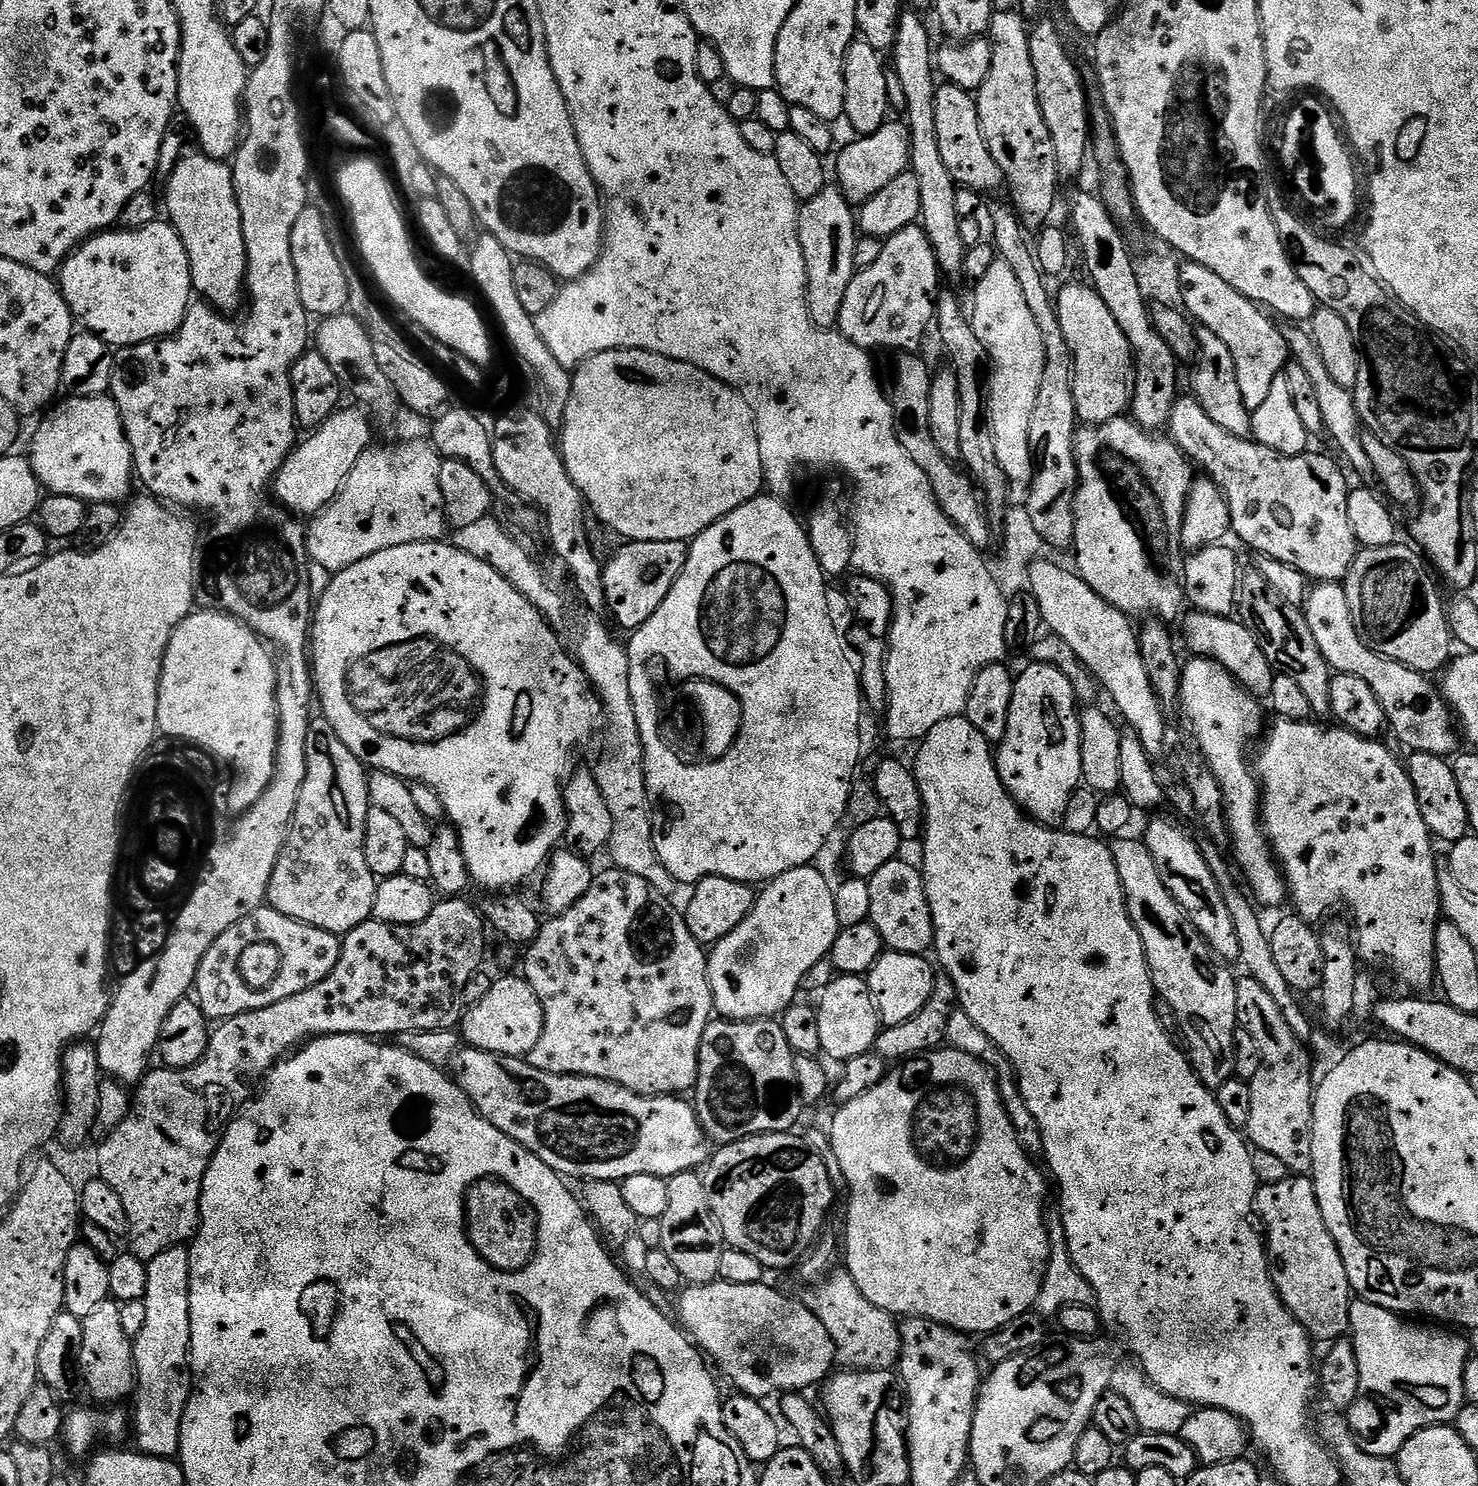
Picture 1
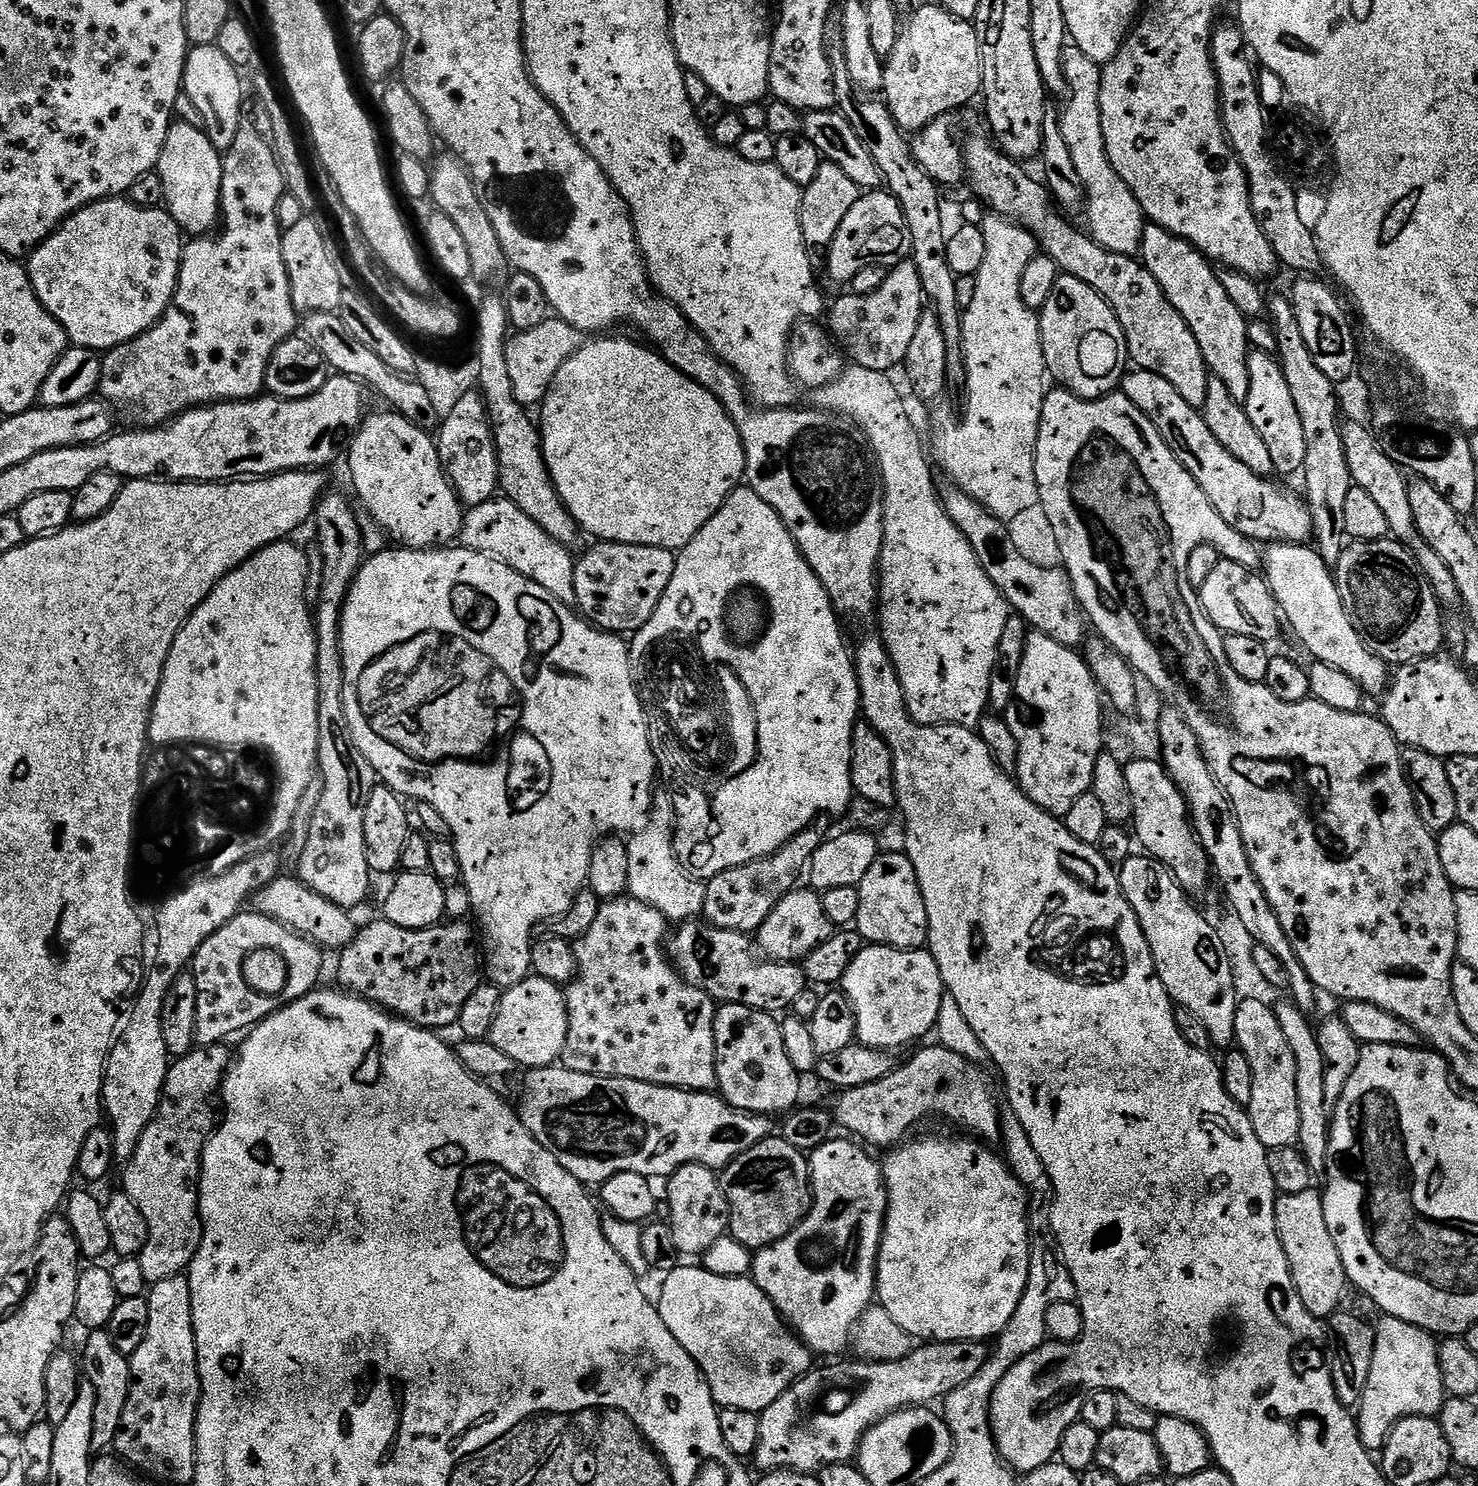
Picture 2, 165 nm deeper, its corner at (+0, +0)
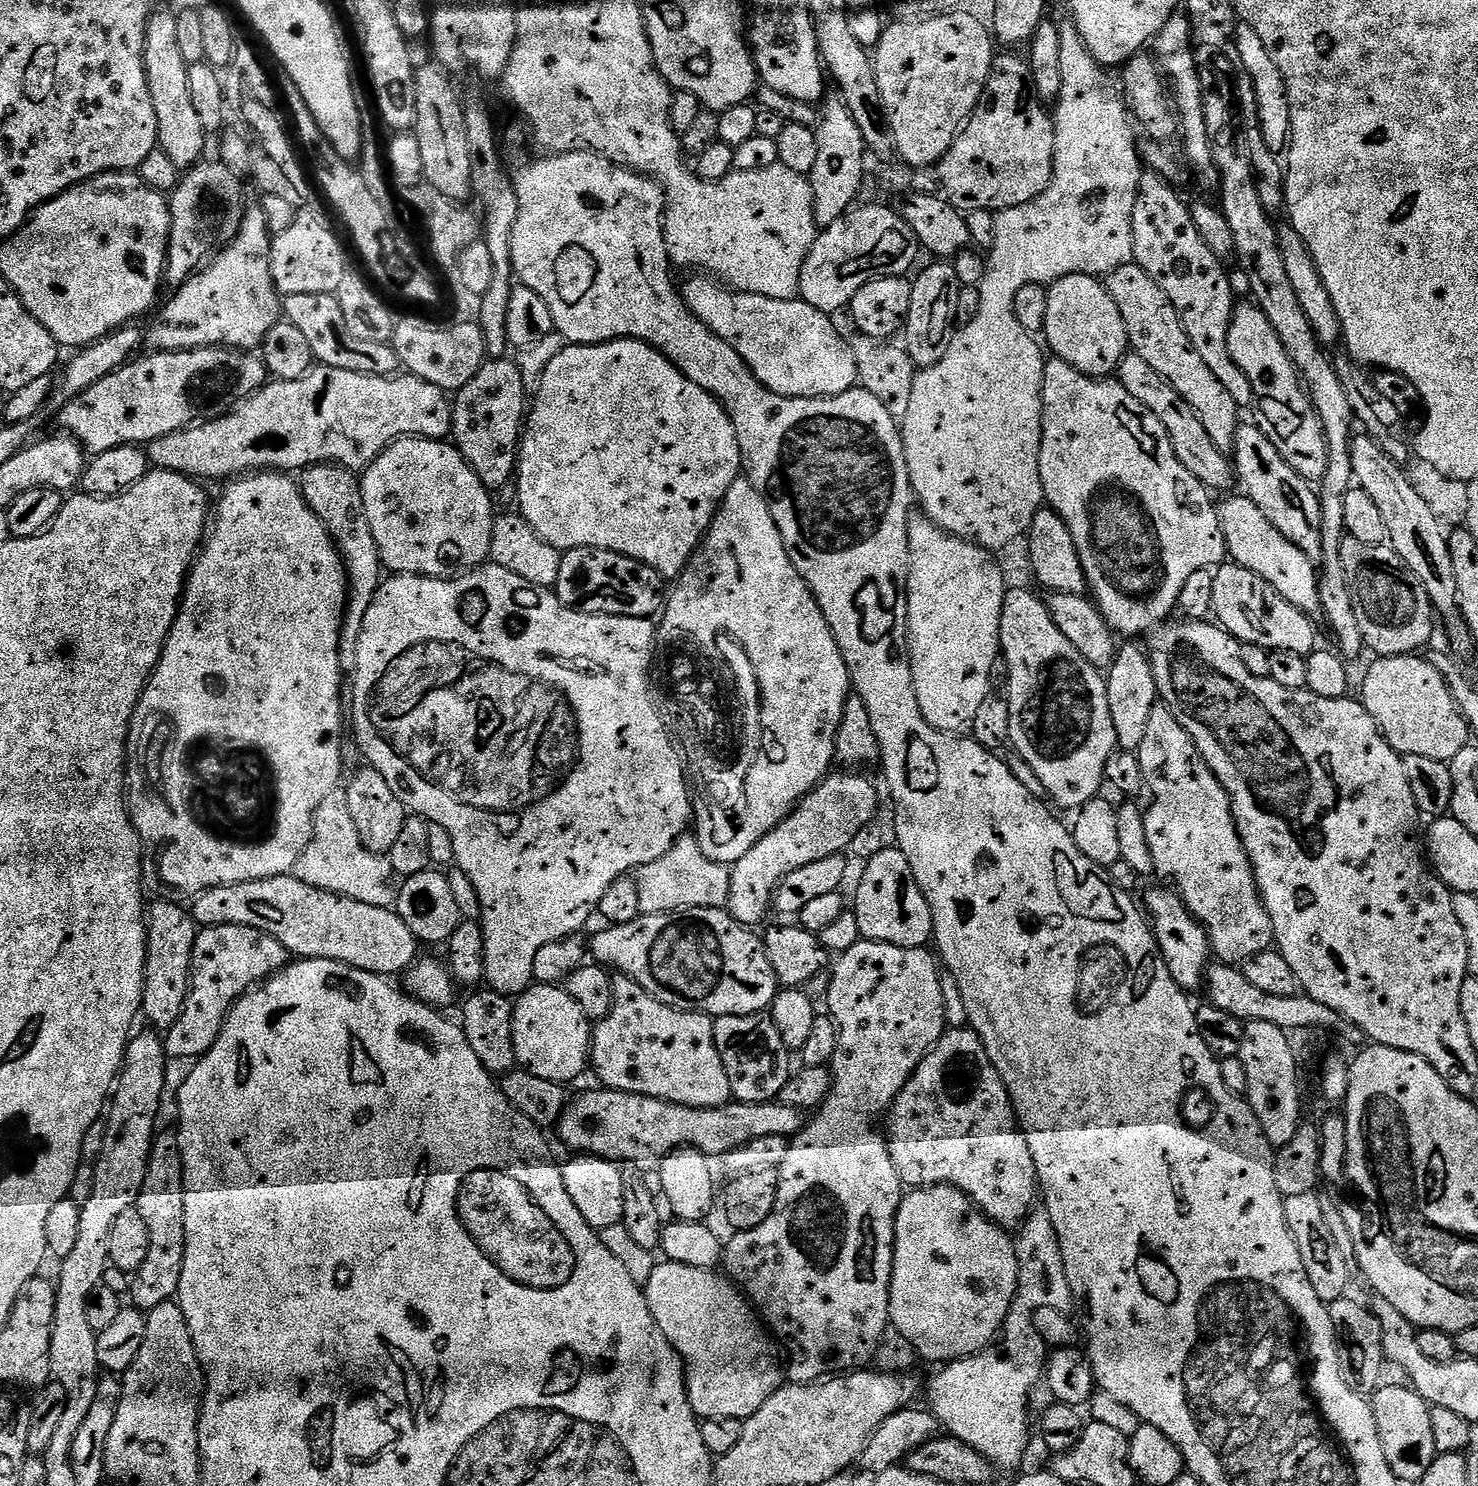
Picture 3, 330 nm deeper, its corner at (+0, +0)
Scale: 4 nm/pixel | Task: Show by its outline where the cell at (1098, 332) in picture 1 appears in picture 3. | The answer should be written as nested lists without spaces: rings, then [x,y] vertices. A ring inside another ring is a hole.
[[[1070,274],[1047,285],[1046,326],[1042,333],[1052,347],[1055,359],[1074,366],[1087,376],[1108,378],[1119,369],[1122,358],[1129,351],[1126,322],[1114,306],[1107,288],[1097,277]]]

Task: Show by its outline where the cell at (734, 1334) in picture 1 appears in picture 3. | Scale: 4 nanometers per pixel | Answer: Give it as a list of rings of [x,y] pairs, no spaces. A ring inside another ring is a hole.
[[[660,1262],[650,1274],[650,1282],[643,1285],[643,1290],[654,1322],[684,1362],[688,1373],[688,1397],[701,1421],[710,1418],[748,1420],[755,1412],[762,1410],[762,1406],[766,1406],[768,1399],[779,1388],[784,1387],[786,1364],[780,1361],[781,1349],[754,1311],[753,1305],[731,1279],[711,1268]]]

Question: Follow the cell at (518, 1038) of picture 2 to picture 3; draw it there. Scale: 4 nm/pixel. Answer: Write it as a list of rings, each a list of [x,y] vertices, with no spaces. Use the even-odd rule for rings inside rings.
[[[533,983],[512,1005],[512,1041],[516,1063],[523,1071],[564,1086],[590,1064],[593,1025],[562,986]]]

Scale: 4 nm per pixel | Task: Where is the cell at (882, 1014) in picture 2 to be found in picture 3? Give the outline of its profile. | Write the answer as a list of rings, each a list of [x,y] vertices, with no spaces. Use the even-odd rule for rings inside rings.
[[[861,938],[858,943],[845,947],[843,951],[840,961],[837,964],[835,961],[831,965],[832,981],[829,984],[829,992],[826,997],[827,1015],[832,1017],[838,1030],[838,1046],[834,1050],[830,1065],[832,1095],[825,1098],[823,1104],[813,1115],[817,1116],[813,1120],[811,1117],[805,1123],[803,1130],[798,1135],[791,1137],[786,1150],[786,1162],[782,1162],[782,1166],[778,1169],[780,1174],[778,1198],[774,1202],[774,1210],[770,1214],[770,1218],[766,1218],[766,1222],[762,1222],[758,1226],[732,1234],[736,1236],[727,1237],[722,1261],[723,1271],[727,1273],[733,1284],[742,1289],[745,1297],[755,1305],[759,1315],[766,1321],[767,1327],[774,1333],[775,1339],[782,1345],[783,1351],[787,1355],[788,1352],[792,1355],[792,1364],[790,1360],[790,1367],[787,1369],[786,1376],[794,1384],[819,1382],[833,1374],[844,1374],[849,1370],[856,1370],[867,1365],[864,1363],[875,1357],[876,1347],[880,1344],[880,1337],[889,1327],[888,1287],[892,1285],[896,1215],[900,1209],[900,1201],[905,1195],[906,1188],[905,1185],[900,1183],[900,1175],[894,1166],[894,1158],[890,1158],[888,1143],[884,1141],[881,1129],[877,1125],[875,1128],[872,1123],[876,1119],[877,1123],[887,1113],[896,1101],[896,1096],[902,1090],[902,1086],[906,1086],[906,1082],[912,1077],[914,1070],[923,1062],[924,1057],[936,1047],[946,1031],[942,986],[940,985],[941,969],[938,967],[937,957],[927,947],[903,948],[893,944],[883,944],[877,940]]]

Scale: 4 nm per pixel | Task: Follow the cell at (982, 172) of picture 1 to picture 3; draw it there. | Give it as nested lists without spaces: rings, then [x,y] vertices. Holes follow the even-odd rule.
[[[1134,262],[1113,269],[1103,277],[1102,283],[1107,288],[1110,298],[1114,298],[1114,306],[1118,306],[1118,314],[1122,314],[1122,322],[1126,322],[1129,349],[1138,358],[1143,358],[1167,384],[1174,386],[1174,390],[1178,390],[1182,398],[1186,398],[1186,406],[1190,406],[1190,410],[1198,414],[1202,426],[1206,426],[1206,434],[1210,434],[1210,442],[1214,442],[1214,446],[1218,446],[1220,452],[1231,453],[1236,431],[1242,423],[1240,417],[1242,409],[1236,405],[1234,398],[1230,398],[1230,393],[1222,386],[1222,382],[1218,382],[1218,377],[1206,367],[1206,362],[1202,362],[1198,350],[1190,346],[1190,338],[1186,338],[1184,327],[1178,318],[1178,310],[1174,310],[1170,298],[1166,298],[1166,290],[1162,290],[1162,286],[1158,286],[1158,282],[1154,282],[1154,278],[1150,278],[1150,274],[1146,274],[1146,270],[1142,270]]]

